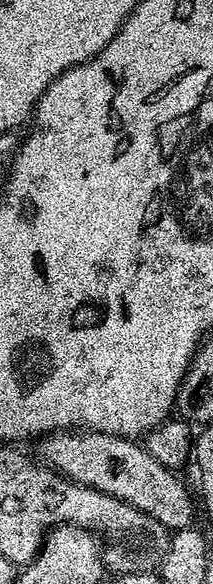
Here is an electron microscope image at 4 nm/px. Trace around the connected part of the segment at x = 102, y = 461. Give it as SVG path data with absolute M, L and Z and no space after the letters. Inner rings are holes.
M77 429L72 433L54 433L42 443L45 444L41 447L40 458L71 482L102 491L111 497L122 499L124 503L130 503L132 507L138 507L143 513L155 517L155 521L163 524L165 530L170 533L188 531L194 526L193 499L189 496L184 481L180 479L182 476L159 465L159 461L155 461L155 457L151 457L151 453L146 451L140 442L122 439L119 435Z

